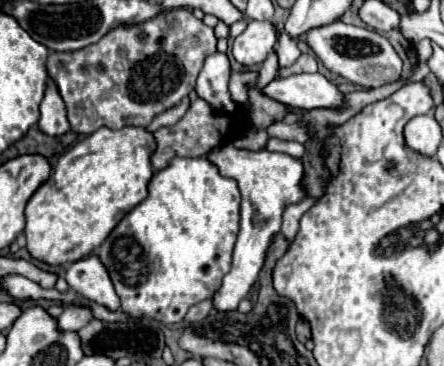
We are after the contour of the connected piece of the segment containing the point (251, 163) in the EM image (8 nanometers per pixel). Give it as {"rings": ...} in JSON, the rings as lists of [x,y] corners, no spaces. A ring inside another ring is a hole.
{"rings":[[[220,144],[208,154],[208,160],[220,168],[220,174],[226,178],[234,178],[238,182],[242,194],[242,220],[240,232],[234,246],[232,270],[224,276],[220,290],[214,294],[214,306],[218,310],[236,310],[238,302],[250,292],[258,274],[264,266],[266,252],[276,234],[280,234],[282,226],[282,212],[288,204],[302,202],[306,198],[306,190],[302,188],[304,166],[300,158],[292,158],[282,152],[250,152],[250,150],[236,150],[232,144]]]}

